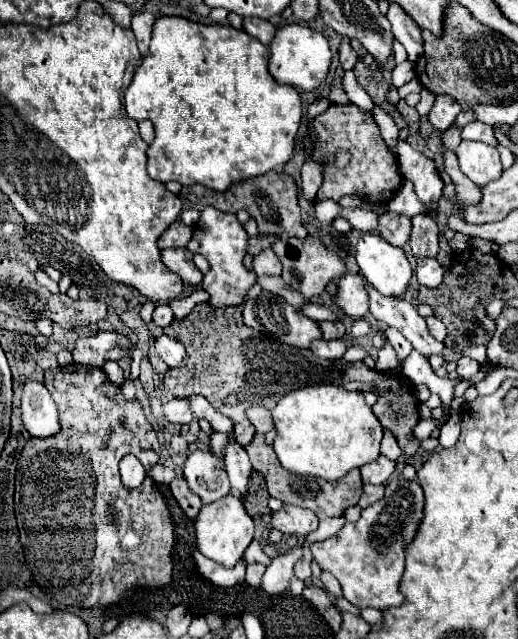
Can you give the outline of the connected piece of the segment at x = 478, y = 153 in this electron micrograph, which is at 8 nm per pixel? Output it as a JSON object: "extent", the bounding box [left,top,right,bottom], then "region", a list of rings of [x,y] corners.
{"extent":[455,140,501,186],"region":[[[461,140],[455,152],[459,158],[461,172],[477,186],[485,186],[487,182],[497,180],[501,176],[501,160],[497,148],[487,146],[483,142]]]}

